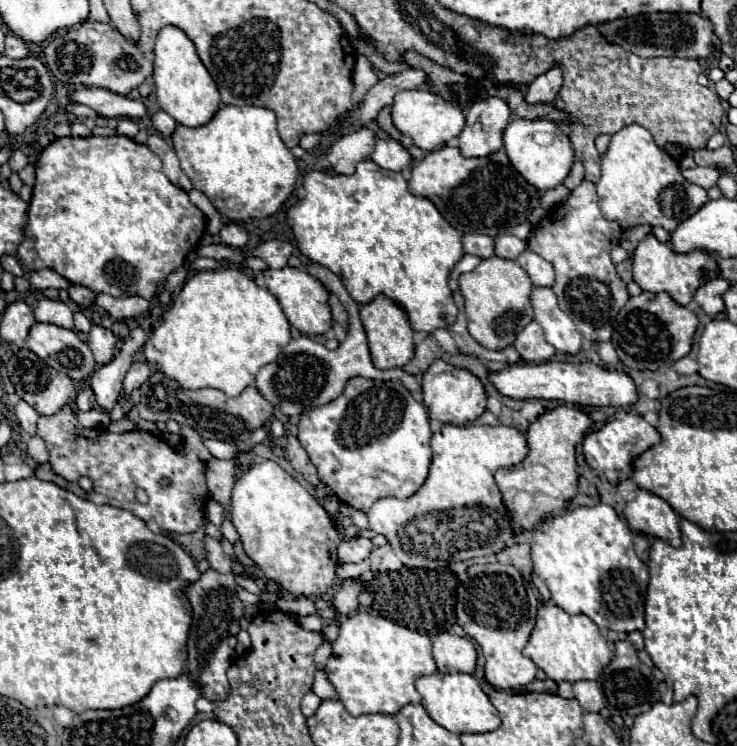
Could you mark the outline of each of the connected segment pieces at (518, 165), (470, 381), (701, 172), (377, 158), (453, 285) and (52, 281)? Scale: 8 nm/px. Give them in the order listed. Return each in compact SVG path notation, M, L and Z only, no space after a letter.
M513 118L511 124L505 128L503 146L509 156L509 162L515 170L537 190L553 190L569 176L573 166L573 146L569 136L549 120L521 120Z
M435 360L423 374L423 404L429 410L431 420L447 424L475 422L487 408L487 394L483 384L467 370L455 368L443 360Z
M693 168L693 170L683 170L683 178L691 184L697 184L701 188L711 188L719 180L719 170L717 168Z
M377 138L375 140L371 160L375 164L379 164L383 170L391 170L391 172L399 172L399 170L411 166L409 152L399 142L395 142L391 138Z
M465 254L459 264L456 264L449 278L449 287L452 291L459 290L458 279L463 272L470 272L482 261L481 258Z
M37 270L37 272L27 272L27 280L31 282L31 286L39 288L39 290L47 290L47 288L57 288L57 290L67 290L71 284L57 274L55 270Z

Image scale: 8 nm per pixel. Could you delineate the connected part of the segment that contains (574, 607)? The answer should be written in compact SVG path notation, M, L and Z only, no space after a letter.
M607 504L581 506L557 518L543 520L533 532L531 556L533 572L547 584L551 600L567 614L585 614L599 628L633 632L645 628L645 596L647 596L647 566L637 558L633 550L633 532L627 522Z

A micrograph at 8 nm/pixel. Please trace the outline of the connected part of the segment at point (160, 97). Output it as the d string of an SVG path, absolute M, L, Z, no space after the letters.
M165 26L155 42L155 96L159 106L177 122L189 128L205 126L219 110L219 90L207 68L201 64L193 42L175 26Z

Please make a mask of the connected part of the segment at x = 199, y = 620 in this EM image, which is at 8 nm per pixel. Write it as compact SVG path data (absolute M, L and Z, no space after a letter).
M209 568L207 572L201 574L197 582L189 584L183 592L193 610L193 624L191 624L191 634L187 642L187 648L189 648L187 672L191 680L203 686L205 698L223 700L229 694L229 682L225 672L235 658L235 652L227 646L227 638L239 632L239 618L245 612L245 604L237 596L237 582L231 574L223 574Z

